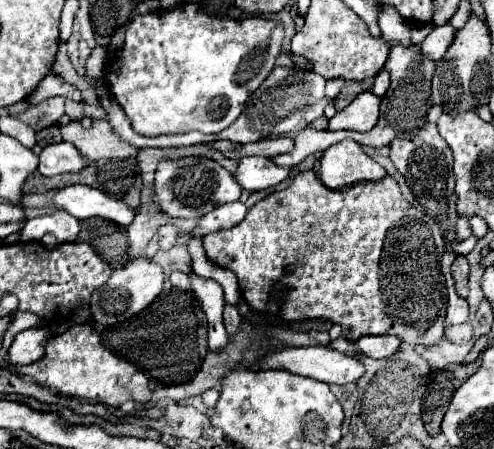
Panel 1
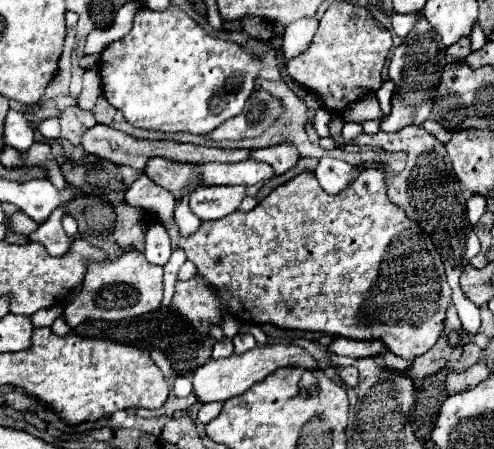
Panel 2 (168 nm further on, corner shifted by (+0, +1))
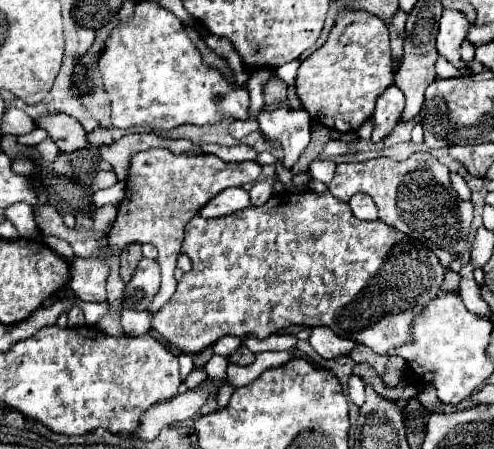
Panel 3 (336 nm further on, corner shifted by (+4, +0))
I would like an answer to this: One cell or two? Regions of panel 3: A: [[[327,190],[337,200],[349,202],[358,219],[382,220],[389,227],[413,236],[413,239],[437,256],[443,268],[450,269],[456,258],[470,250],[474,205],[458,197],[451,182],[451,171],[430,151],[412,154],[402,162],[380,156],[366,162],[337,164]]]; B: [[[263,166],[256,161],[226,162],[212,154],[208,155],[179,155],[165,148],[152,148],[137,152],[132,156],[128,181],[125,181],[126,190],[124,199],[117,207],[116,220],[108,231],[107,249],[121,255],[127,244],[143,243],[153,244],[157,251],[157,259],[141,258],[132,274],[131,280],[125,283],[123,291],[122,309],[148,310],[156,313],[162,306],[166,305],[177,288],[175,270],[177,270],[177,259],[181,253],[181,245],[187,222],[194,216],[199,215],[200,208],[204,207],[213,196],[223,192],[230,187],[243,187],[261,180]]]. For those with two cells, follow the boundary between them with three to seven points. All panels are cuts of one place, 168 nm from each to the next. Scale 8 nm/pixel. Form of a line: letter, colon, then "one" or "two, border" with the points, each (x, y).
A: two, border (348, 201), (358, 192), (366, 194), (374, 202), (378, 218)
B: two, border (157, 259), (160, 270), (160, 284), (147, 309)

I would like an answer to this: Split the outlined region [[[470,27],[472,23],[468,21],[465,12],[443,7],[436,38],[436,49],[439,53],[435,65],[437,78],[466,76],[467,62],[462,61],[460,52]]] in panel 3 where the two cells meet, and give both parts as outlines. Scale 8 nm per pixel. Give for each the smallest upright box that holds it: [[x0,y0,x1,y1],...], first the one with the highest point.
[[436,7,472,70],[435,56,466,79]]

